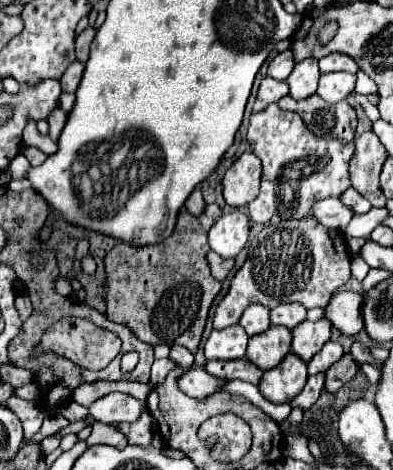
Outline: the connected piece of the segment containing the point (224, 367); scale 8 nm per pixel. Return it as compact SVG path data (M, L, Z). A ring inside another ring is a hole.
M233 359L233 361L207 361L207 373L219 379L241 379L253 385L259 385L263 371L251 365L247 359Z

